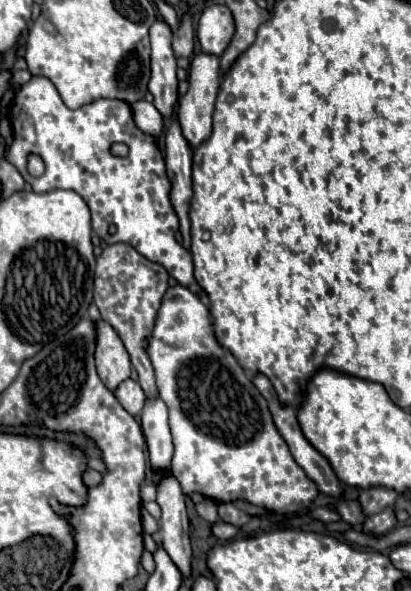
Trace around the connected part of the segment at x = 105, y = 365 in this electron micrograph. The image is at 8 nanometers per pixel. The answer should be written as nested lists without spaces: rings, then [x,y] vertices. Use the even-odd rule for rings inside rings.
[[[105,321],[97,323],[97,349],[95,349],[97,373],[109,391],[115,391],[121,381],[131,375],[131,359],[123,349],[121,337]]]

